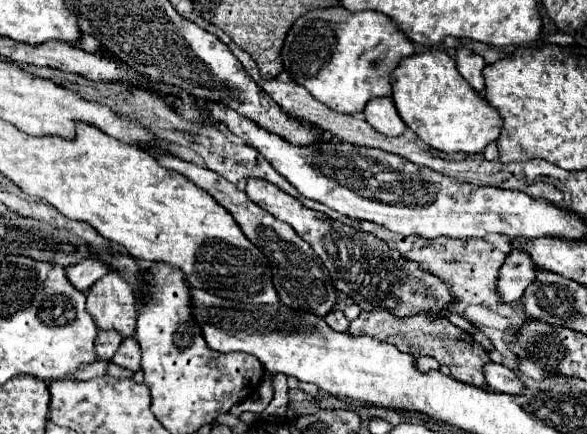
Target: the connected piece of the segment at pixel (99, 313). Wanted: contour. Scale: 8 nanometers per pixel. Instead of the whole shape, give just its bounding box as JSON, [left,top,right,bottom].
[87,271,137,337]

